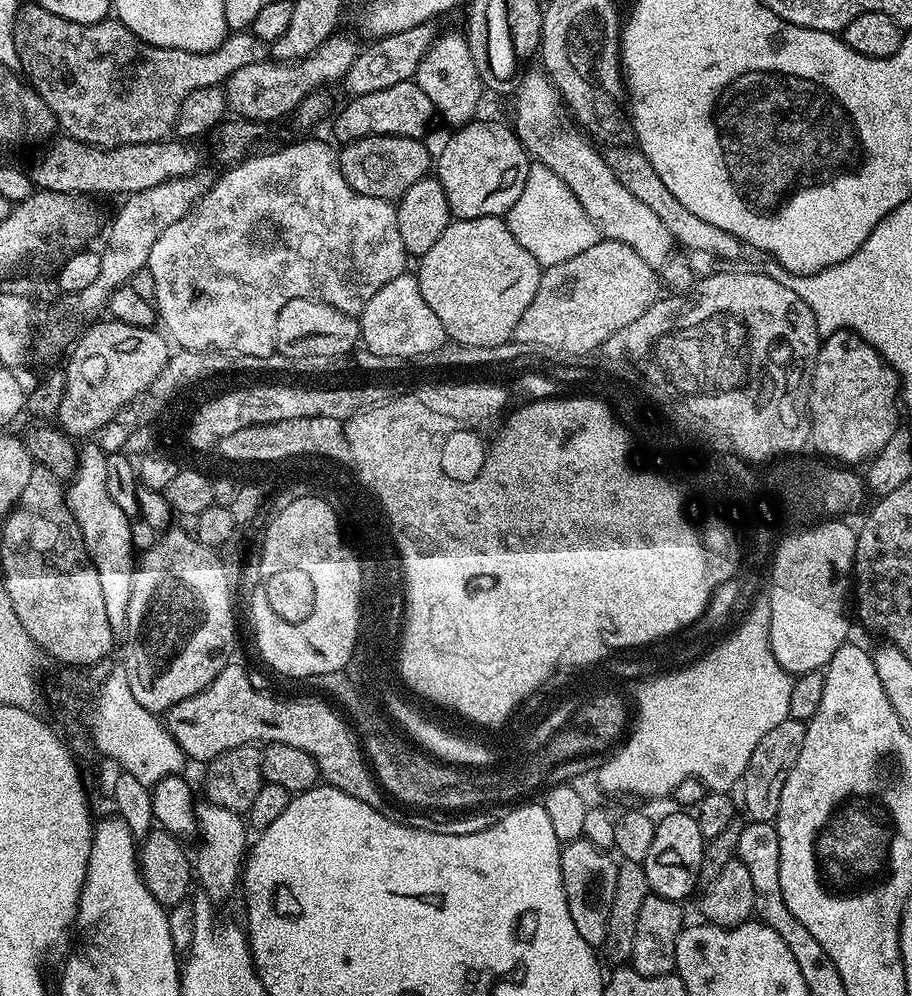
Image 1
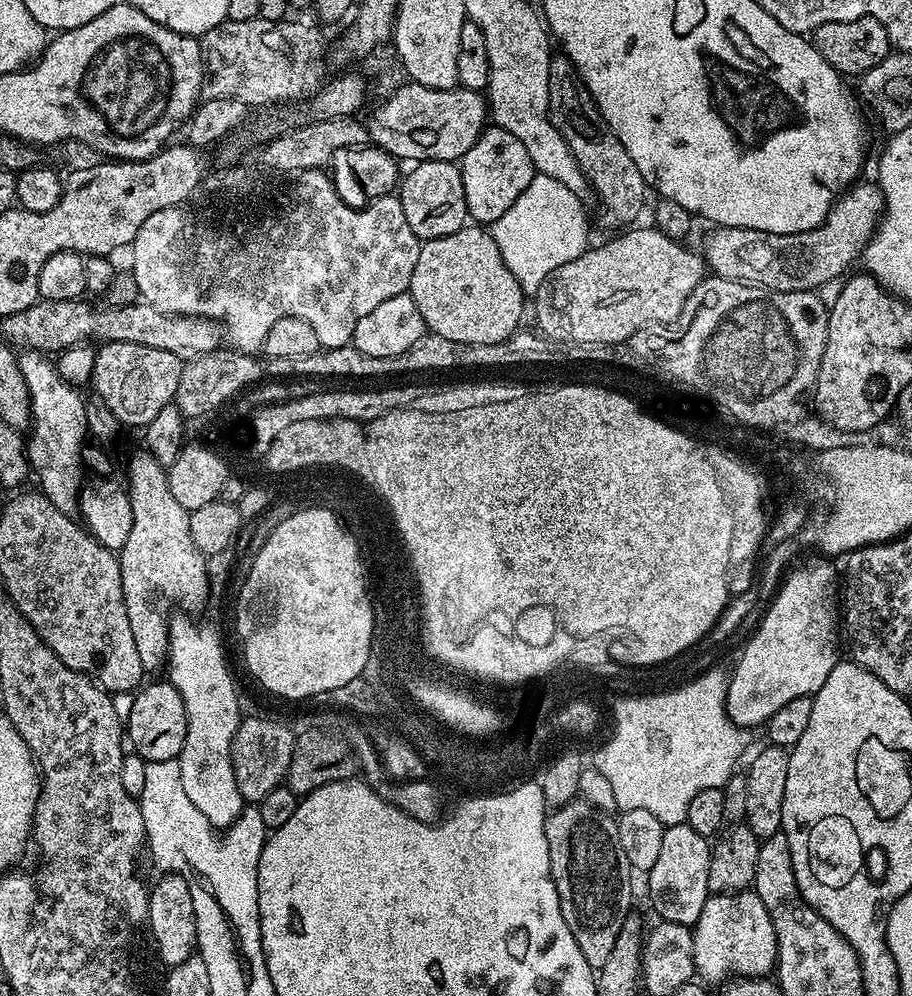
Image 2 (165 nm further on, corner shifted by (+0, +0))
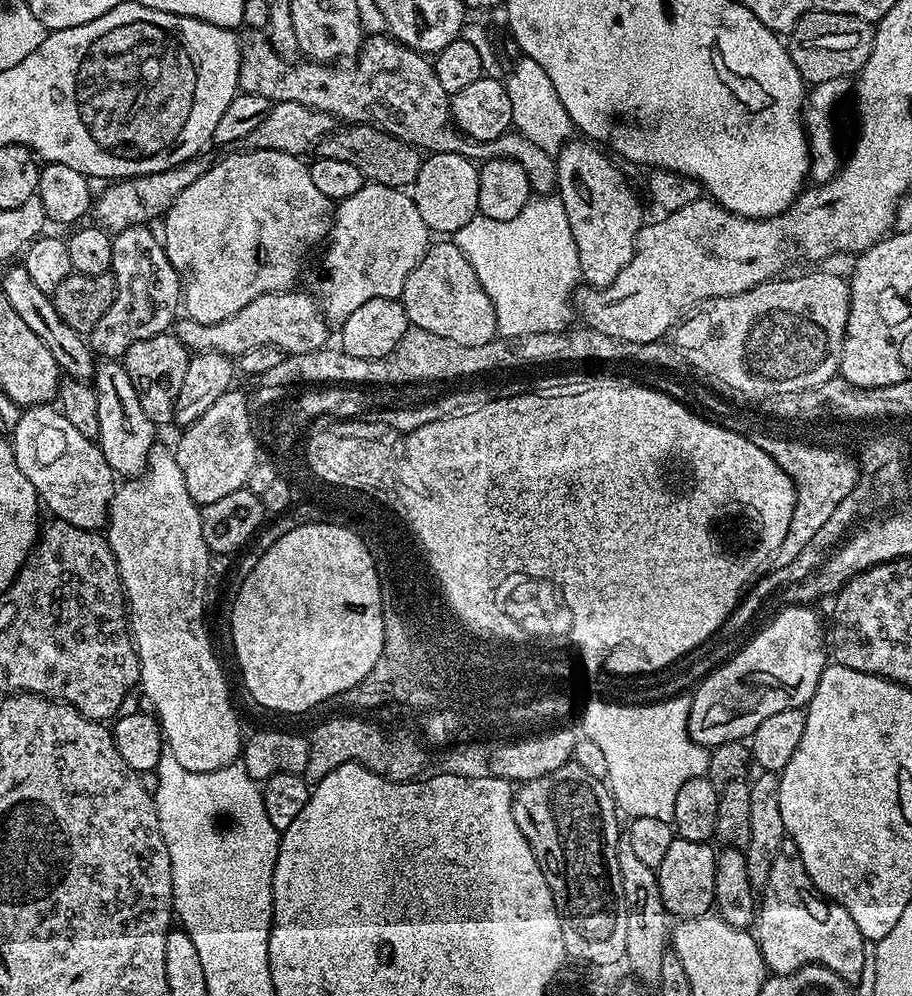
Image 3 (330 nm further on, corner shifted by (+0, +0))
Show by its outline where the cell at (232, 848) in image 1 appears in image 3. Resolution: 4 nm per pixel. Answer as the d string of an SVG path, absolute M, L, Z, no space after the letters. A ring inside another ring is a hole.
M153 447L148 456L148 466L135 478L128 478L117 487L108 507L108 522L106 525L106 539L114 558L118 562L120 581L124 584L124 599L126 601L126 615L130 625L132 644L138 654L140 663L139 687L144 688L144 696L149 700L151 711L160 722L162 739L166 745L167 755L178 766L191 772L213 772L237 763L242 752L242 735L240 736L240 720L232 709L232 696L228 693L228 684L224 681L224 672L216 661L216 652L212 649L212 640L208 637L208 628L204 625L204 591L208 588L208 559L210 553L206 542L202 538L201 505L195 504L190 498L190 490L186 490L186 480L182 478L182 470L178 470L175 451L171 447Z

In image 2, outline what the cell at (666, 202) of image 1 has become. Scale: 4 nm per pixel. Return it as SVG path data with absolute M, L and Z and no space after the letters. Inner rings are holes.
M857 182L843 193L833 204L825 218L814 230L806 230L798 234L770 234L766 230L750 230L749 228L711 229L712 233L704 240L702 255L711 275L721 276L723 280L737 280L739 284L752 284L756 288L765 288L771 292L816 292L823 284L836 280L852 263L859 261L864 255L864 247L872 240L872 235L880 225L884 212L884 195L879 183L864 184Z

